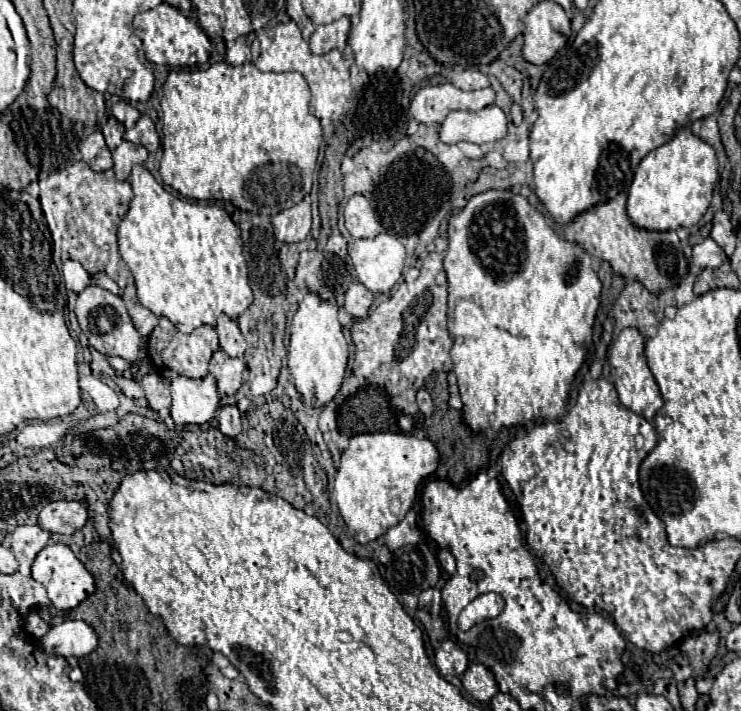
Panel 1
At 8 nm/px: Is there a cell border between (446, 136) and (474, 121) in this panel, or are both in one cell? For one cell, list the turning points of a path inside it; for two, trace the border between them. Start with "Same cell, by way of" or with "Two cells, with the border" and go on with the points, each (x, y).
Same cell, by way of (461, 129)

